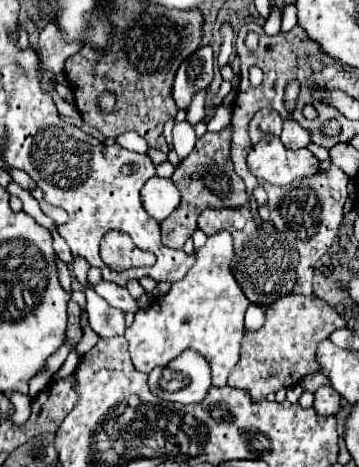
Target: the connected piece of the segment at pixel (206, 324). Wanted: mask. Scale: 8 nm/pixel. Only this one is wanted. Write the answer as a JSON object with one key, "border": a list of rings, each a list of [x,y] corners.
{"border":[[[230,231],[210,235],[206,245],[196,251],[196,263],[188,275],[176,283],[162,299],[154,299],[150,307],[140,309],[124,337],[130,343],[130,357],[138,371],[150,373],[154,367],[164,367],[184,349],[202,353],[212,367],[212,383],[228,385],[228,375],[240,357],[240,341],[244,337],[244,313],[250,305],[240,283],[232,275],[230,261],[234,243]]]}

